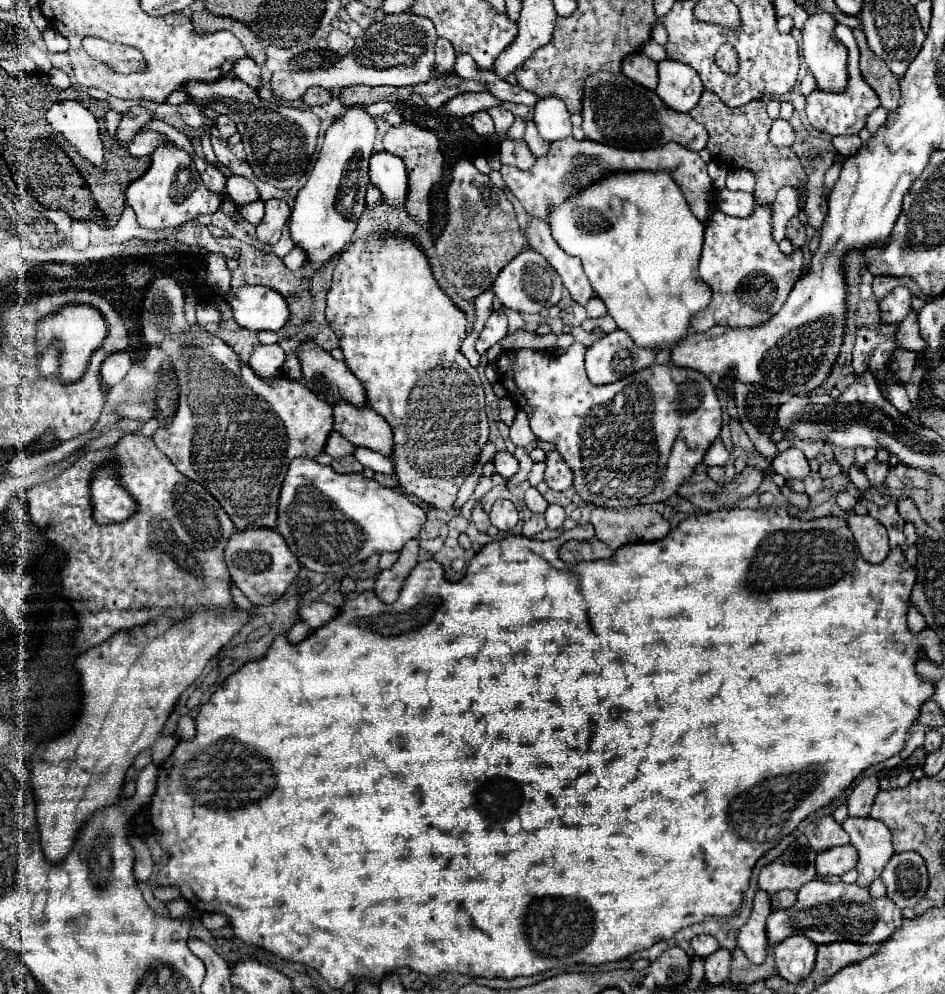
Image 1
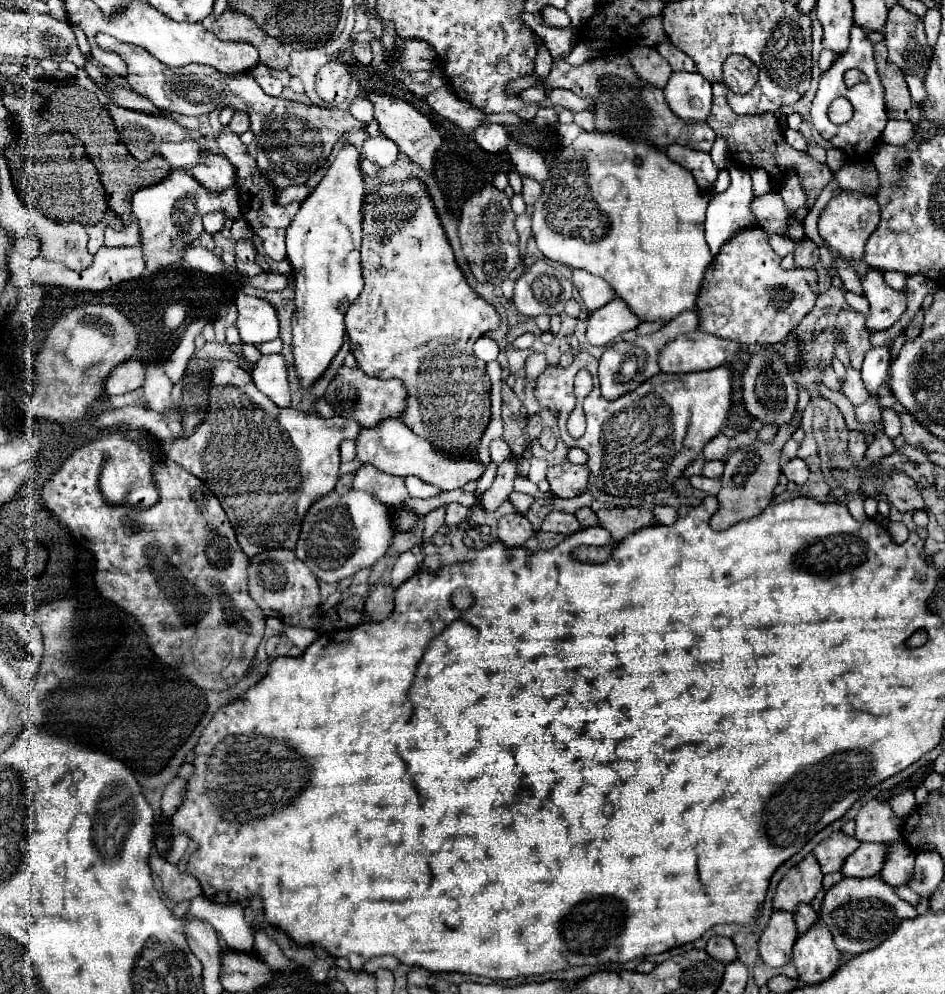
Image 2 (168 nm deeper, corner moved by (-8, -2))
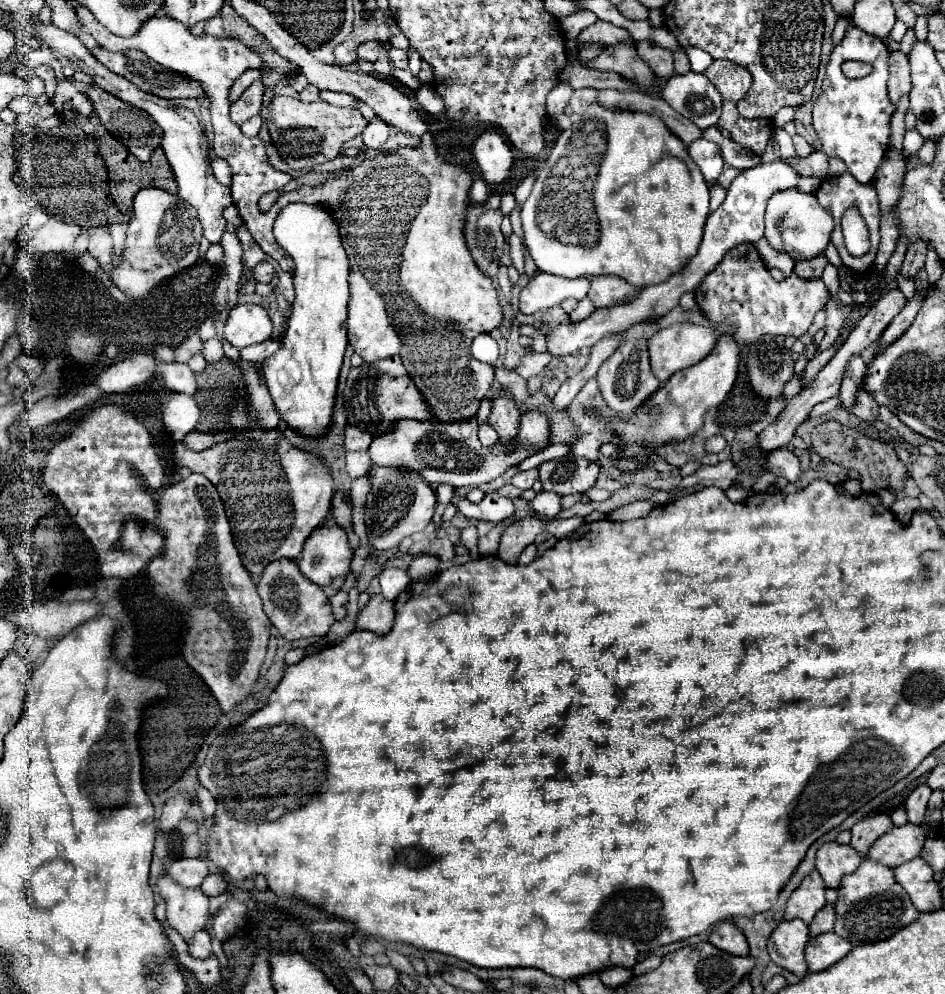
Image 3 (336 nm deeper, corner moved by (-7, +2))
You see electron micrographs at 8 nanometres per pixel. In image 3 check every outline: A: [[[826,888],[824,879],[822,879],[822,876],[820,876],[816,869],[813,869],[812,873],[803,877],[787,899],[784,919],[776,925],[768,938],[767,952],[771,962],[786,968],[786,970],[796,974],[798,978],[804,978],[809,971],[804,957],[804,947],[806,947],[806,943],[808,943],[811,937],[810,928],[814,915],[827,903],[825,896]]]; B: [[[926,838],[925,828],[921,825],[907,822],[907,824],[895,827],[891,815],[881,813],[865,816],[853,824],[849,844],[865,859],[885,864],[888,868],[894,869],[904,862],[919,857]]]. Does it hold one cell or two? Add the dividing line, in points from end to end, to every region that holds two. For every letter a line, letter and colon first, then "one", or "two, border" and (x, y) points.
A: two, border (784, 919), (799, 917), (810, 926)
B: two, border (895, 827), (884, 833), (863, 855)

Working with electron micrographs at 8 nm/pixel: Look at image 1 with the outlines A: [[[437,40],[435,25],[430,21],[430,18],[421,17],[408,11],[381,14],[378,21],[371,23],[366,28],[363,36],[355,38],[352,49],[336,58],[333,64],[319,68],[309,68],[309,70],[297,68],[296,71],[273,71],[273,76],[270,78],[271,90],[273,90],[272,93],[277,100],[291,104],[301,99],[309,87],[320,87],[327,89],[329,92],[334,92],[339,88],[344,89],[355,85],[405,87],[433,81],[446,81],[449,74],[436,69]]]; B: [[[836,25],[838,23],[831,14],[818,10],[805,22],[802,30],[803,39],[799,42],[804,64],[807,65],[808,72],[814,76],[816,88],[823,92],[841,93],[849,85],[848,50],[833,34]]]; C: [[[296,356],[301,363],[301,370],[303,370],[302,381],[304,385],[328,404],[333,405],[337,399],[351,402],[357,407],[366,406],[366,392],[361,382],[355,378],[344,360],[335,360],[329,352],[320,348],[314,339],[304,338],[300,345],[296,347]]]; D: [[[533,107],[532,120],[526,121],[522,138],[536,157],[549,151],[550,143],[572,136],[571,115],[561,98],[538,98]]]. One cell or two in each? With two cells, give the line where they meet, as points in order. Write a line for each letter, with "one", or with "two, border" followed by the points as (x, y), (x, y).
A: one
B: one
C: one
D: two, border (531, 121), (534, 123), (538, 133), (549, 143)

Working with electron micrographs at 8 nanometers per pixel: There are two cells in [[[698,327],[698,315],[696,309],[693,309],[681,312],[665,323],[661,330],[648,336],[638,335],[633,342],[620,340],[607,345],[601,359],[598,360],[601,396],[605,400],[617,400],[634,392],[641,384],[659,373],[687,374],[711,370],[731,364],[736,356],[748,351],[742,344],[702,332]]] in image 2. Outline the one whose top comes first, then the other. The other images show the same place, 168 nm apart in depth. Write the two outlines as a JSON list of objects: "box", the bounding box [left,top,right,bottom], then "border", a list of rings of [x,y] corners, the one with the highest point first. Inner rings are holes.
[{"box":[598,309,699,400],"border":[[[696,309],[681,312],[681,314],[665,323],[663,328],[657,332],[653,332],[648,336],[638,335],[633,342],[625,342],[620,340],[607,345],[601,359],[598,360],[598,377],[600,380],[600,394],[605,400],[617,400],[621,396],[625,396],[634,392],[641,384],[647,380],[651,380],[654,376],[660,373],[658,364],[658,356],[660,350],[671,342],[677,339],[677,336],[694,332],[699,327],[698,315]]]},{"box":[658,330,745,374],"border":[[[694,330],[688,334],[677,336],[677,339],[668,342],[660,350],[658,364],[660,373],[665,374],[687,374],[690,372],[699,372],[711,370],[724,364],[731,364],[736,356],[745,353],[744,345],[733,340],[721,339],[718,336],[710,335],[708,332]]]}]

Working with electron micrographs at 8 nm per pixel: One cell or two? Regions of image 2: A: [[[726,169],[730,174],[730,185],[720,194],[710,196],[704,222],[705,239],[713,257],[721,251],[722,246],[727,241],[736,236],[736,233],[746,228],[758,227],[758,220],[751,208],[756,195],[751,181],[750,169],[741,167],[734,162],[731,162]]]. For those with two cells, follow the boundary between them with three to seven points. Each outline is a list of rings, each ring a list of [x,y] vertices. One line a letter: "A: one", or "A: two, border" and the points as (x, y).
A: one

